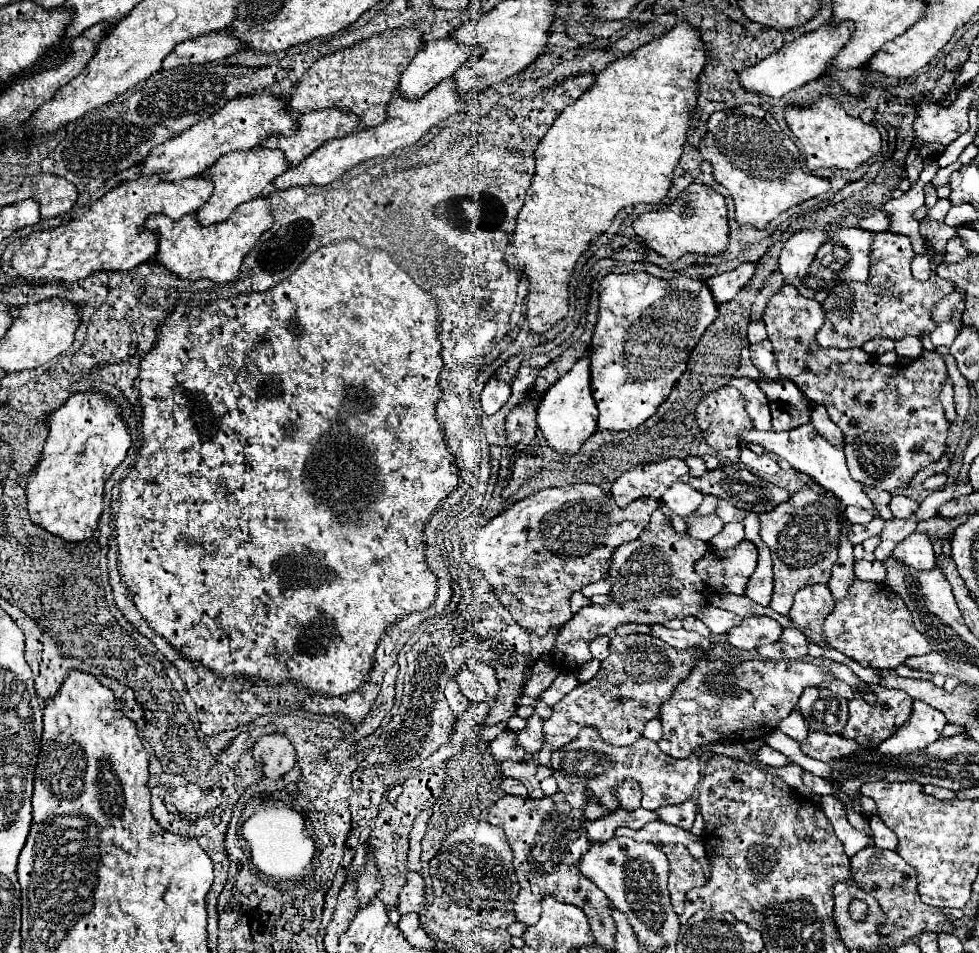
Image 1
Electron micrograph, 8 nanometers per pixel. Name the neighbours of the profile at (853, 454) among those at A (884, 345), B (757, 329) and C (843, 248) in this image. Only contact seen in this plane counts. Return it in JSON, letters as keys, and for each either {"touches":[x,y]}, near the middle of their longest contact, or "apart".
{"A":{"touches":[868,353]},"B":{"touches":[764,327]},"C":{"touches":[802,294]}}

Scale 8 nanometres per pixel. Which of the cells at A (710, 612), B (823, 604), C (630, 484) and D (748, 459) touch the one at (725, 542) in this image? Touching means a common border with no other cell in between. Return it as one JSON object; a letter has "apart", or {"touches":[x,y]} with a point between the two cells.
{"A":"apart","B":"apart","C":"apart","D":"apart"}

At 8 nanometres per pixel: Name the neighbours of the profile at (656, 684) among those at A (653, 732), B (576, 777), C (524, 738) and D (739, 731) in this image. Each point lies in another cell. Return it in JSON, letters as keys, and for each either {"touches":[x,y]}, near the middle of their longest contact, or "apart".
{"A":{"touches":[645,725]},"B":{"touches":[598,735]},"C":{"touches":[542,739]},"D":{"touches":[680,682]}}

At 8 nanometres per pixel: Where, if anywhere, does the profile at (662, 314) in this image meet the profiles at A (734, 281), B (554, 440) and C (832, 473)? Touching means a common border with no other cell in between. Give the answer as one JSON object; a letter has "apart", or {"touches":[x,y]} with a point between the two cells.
{"A":{"touches":[711,292]},"B":{"touches":[592,392]},"C":"apart"}

